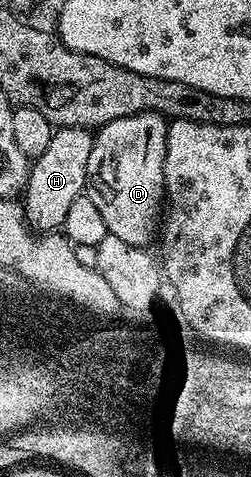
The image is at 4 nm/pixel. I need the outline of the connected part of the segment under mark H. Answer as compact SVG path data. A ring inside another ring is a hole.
M61 126L52 133L49 148L41 152L39 158L30 163L27 185L21 195L23 213L27 216L27 225L35 232L55 232L65 224L65 215L73 205L73 200L81 196L87 188L87 169L89 168L89 152L93 134L90 129L82 126Z

